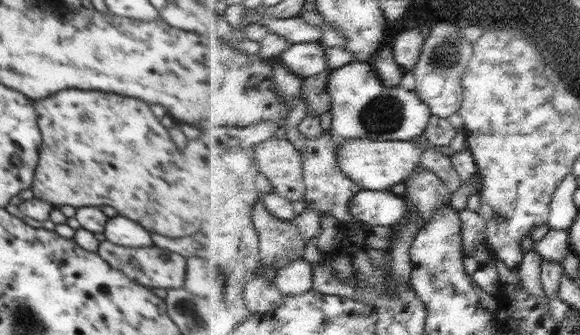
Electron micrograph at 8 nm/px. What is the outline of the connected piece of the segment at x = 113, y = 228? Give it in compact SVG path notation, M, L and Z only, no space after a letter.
M126 217L108 218L103 231L106 240L122 247L150 247L150 232L139 223Z

